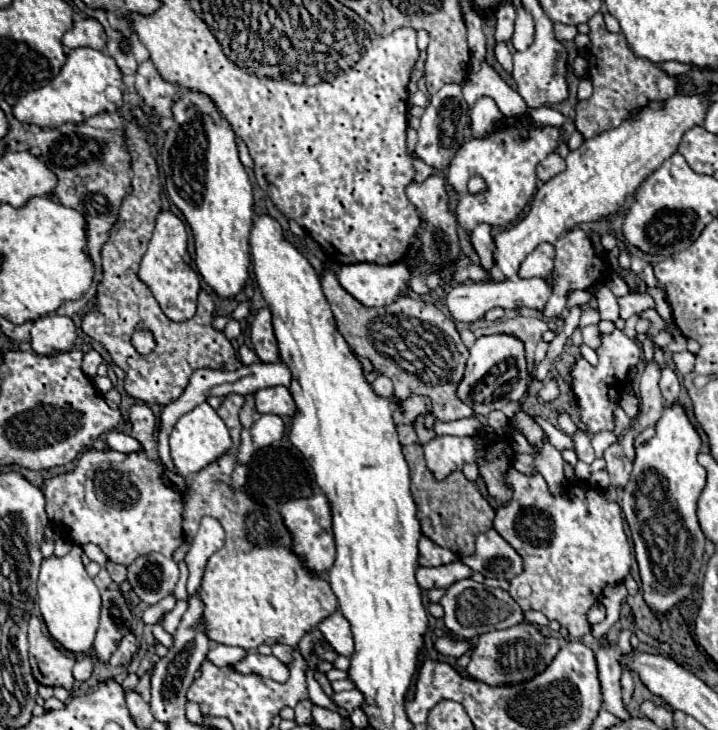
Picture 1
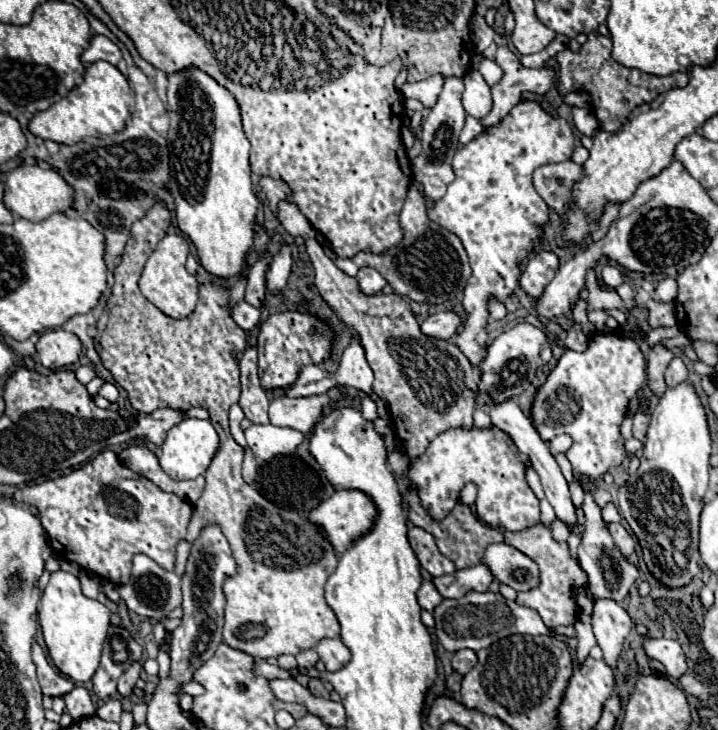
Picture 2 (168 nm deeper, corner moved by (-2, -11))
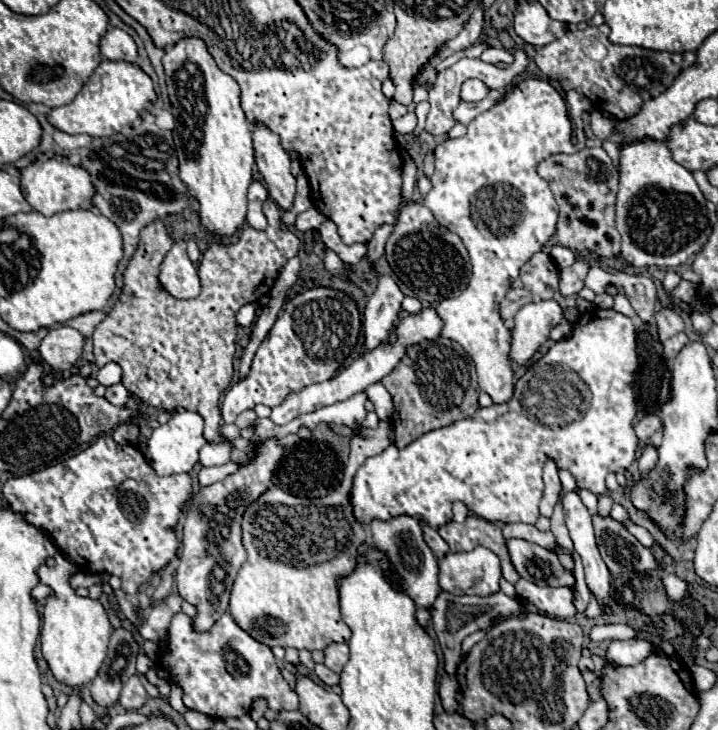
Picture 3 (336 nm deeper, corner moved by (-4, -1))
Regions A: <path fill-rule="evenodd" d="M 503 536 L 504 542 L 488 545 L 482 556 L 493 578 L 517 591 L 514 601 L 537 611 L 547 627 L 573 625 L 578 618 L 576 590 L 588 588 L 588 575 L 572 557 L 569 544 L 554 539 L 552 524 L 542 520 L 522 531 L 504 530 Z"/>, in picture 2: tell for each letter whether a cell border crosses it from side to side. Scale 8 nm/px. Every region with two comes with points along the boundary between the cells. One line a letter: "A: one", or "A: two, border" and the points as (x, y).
A: two, border (503, 542), (526, 554), (537, 566), (537, 584), (526, 591), (518, 592)

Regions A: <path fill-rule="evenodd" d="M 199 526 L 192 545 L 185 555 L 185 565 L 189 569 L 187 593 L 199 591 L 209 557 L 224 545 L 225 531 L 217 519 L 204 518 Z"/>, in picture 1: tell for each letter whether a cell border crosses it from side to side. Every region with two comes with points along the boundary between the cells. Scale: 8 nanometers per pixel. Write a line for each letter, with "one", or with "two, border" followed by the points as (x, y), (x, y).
A: one

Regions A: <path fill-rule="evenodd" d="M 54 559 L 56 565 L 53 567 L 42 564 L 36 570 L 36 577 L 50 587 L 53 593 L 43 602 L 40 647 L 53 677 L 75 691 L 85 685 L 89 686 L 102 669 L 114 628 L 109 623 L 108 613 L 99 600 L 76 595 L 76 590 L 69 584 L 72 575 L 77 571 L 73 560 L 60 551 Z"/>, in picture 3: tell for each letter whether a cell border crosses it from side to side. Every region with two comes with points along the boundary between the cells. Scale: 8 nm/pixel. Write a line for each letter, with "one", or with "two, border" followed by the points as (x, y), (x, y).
A: one

